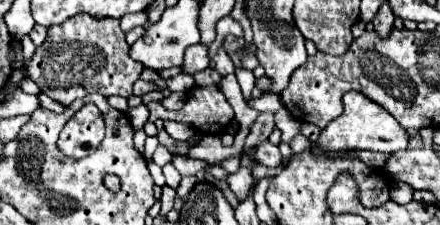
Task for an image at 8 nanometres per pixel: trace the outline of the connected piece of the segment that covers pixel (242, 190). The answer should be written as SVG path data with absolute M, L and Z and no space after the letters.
M241 167L237 173L227 177L227 185L233 189L233 193L237 195L237 199L241 201L241 197L249 195L249 189L255 185L255 179L251 177L251 171Z

